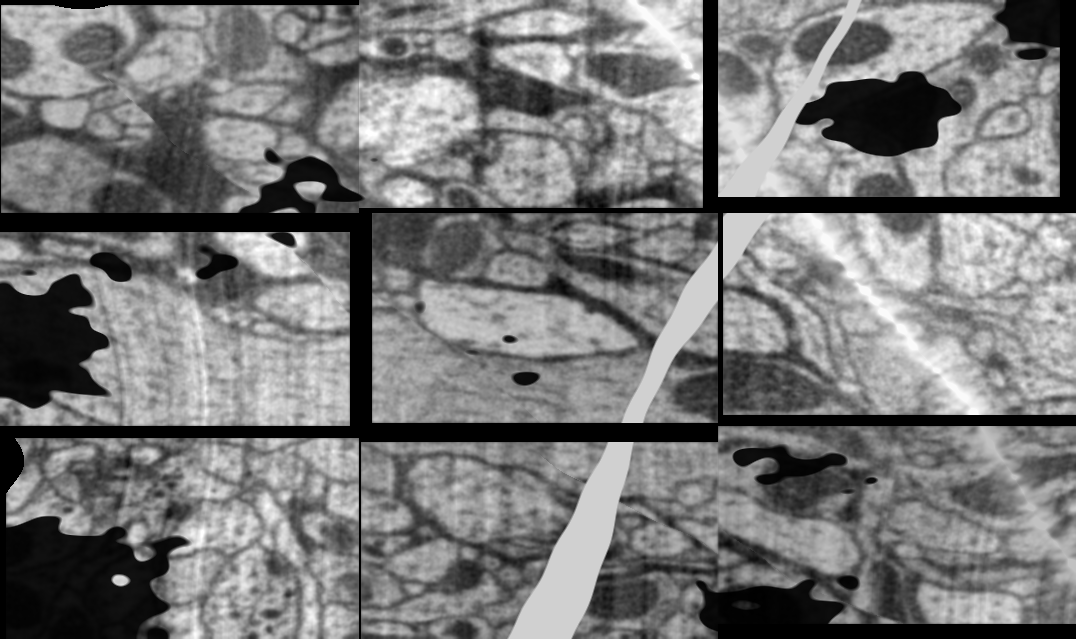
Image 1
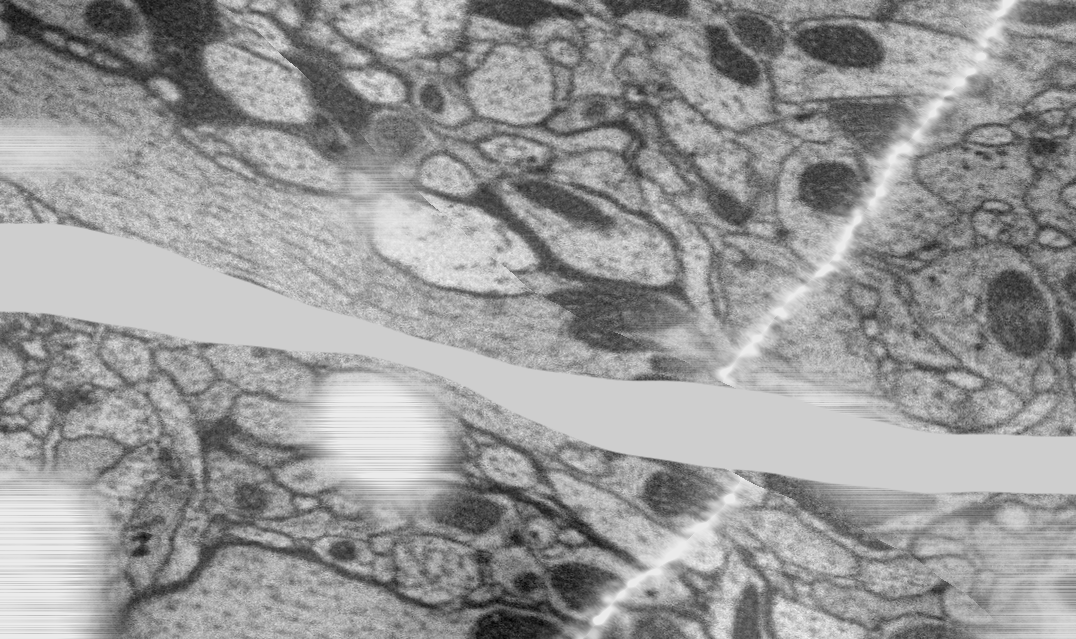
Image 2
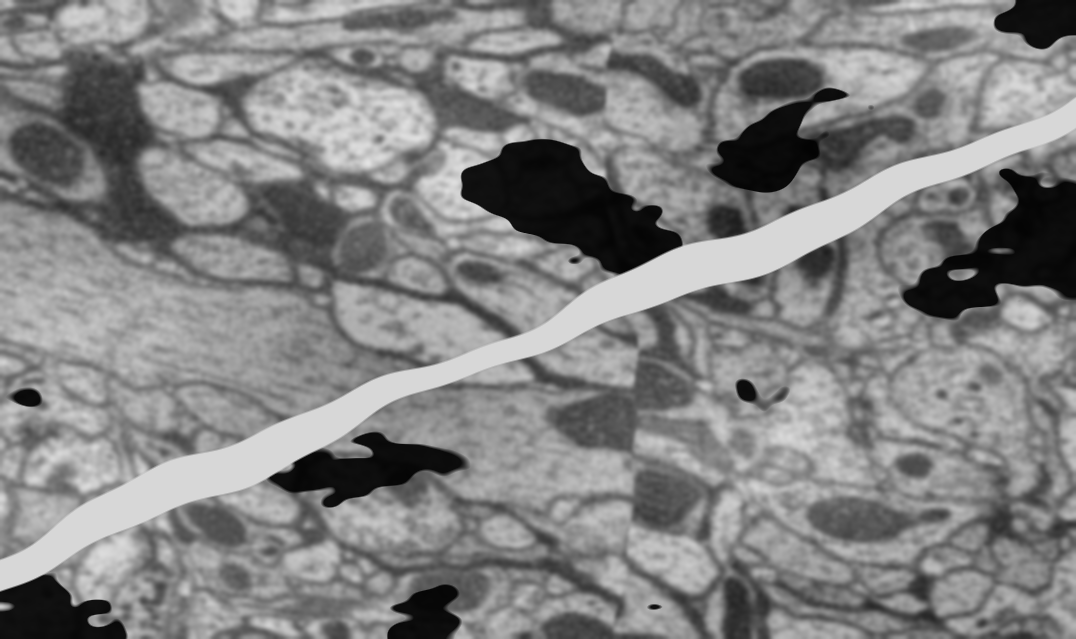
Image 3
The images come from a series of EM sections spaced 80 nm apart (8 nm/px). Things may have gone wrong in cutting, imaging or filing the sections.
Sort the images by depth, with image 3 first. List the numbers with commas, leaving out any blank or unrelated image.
3, 1, 2

